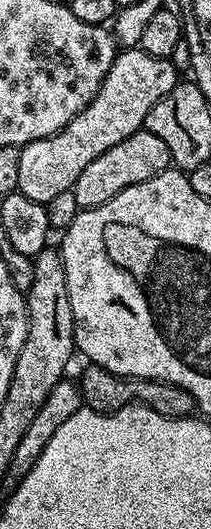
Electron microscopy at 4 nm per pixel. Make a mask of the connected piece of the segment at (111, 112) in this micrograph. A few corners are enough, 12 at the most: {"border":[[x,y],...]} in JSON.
{"border":[[118,51],[95,98],[21,149],[17,191],[43,205],[144,129],[179,73]]}

